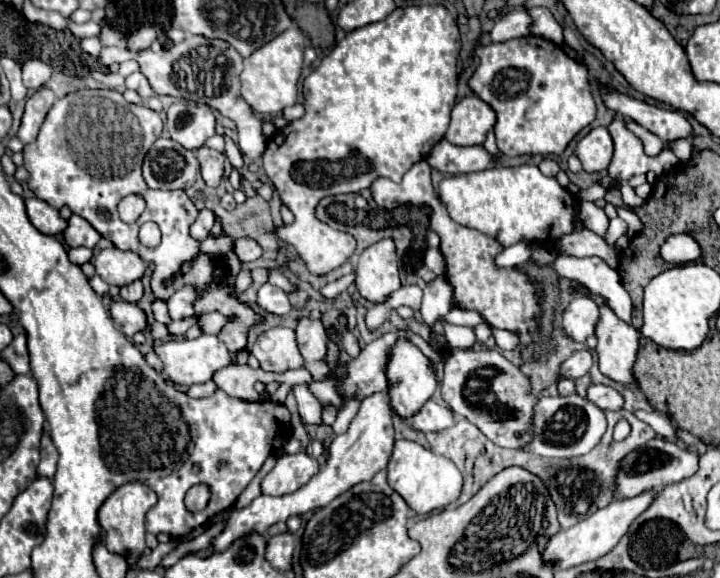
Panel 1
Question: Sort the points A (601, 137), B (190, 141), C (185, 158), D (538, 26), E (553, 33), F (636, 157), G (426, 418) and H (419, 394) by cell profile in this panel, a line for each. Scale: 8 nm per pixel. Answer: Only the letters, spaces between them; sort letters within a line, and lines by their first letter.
A
B
C
D E
F
G
H

